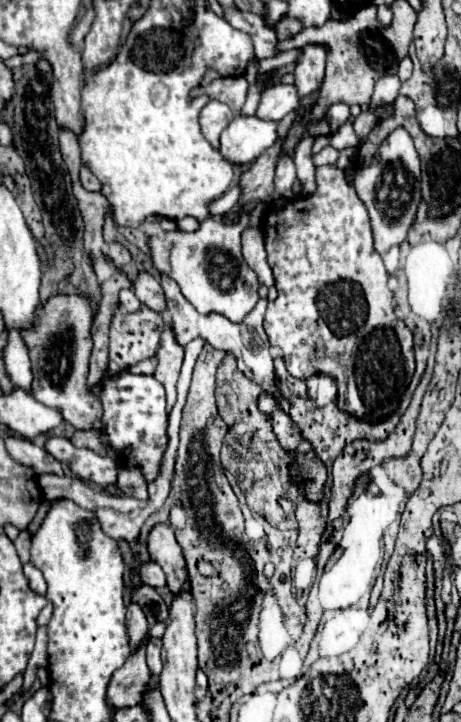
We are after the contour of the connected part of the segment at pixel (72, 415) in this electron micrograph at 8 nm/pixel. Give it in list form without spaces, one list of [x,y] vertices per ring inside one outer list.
[[[54,296],[38,310],[36,326],[24,332],[24,340],[28,344],[34,368],[32,396],[46,406],[60,408],[64,420],[68,420],[78,430],[94,428],[98,432],[104,432],[104,424],[100,424],[100,400],[96,400],[96,394],[86,386],[88,358],[92,348],[92,320],[94,312],[90,298]]]

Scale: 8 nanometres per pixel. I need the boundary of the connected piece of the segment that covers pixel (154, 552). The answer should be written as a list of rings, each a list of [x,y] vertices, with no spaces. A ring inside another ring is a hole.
[[[158,524],[152,528],[148,536],[148,550],[154,562],[162,566],[168,578],[168,588],[172,594],[178,594],[188,588],[190,578],[186,570],[186,560],[180,544],[174,538],[174,530],[166,524]]]

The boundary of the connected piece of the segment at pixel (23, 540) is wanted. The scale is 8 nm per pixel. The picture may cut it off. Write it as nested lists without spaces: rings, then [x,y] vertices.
[[[26,530],[20,532],[20,536],[14,540],[14,546],[18,550],[18,556],[20,556],[20,562],[26,564],[30,560],[30,534]]]

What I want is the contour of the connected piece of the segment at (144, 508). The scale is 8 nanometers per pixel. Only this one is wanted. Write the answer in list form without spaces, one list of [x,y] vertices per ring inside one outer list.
[[[196,338],[185,346],[185,356],[180,371],[180,376],[176,385],[177,399],[176,404],[173,406],[169,414],[168,424],[168,444],[163,455],[162,465],[156,480],[150,482],[150,500],[144,502],[144,500],[138,500],[138,498],[120,498],[120,496],[112,496],[112,494],[106,494],[102,492],[100,488],[92,486],[92,484],[86,484],[82,482],[80,478],[74,478],[74,476],[54,476],[54,474],[42,474],[38,476],[38,484],[40,484],[40,490],[44,494],[46,500],[58,500],[58,498],[68,498],[72,502],[76,502],[78,506],[82,506],[84,510],[90,510],[94,512],[94,516],[98,518],[100,526],[102,526],[102,532],[106,536],[110,536],[112,540],[126,540],[130,546],[136,546],[138,544],[138,538],[140,538],[140,530],[144,526],[144,522],[148,520],[150,514],[154,514],[156,510],[160,510],[168,498],[168,492],[171,489],[171,482],[174,476],[174,466],[177,457],[177,450],[179,446],[179,431],[180,422],[182,416],[182,410],[186,403],[186,396],[189,390],[193,368],[202,351],[205,341],[202,338]]]

